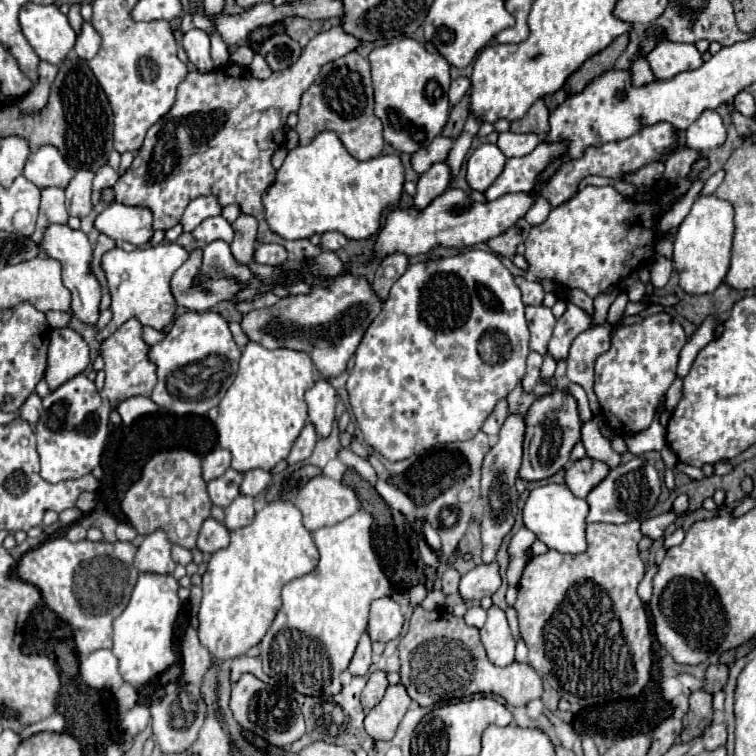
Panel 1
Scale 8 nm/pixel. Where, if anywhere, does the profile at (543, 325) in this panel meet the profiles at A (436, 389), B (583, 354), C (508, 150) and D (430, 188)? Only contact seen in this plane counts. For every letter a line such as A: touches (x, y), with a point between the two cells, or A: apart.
A: touches (528, 327)
B: apart
C: apart
D: apart

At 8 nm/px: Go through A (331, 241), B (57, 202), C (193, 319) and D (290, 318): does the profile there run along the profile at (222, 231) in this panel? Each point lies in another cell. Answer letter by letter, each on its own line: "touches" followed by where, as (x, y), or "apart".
A: apart
B: apart
C: apart
D: apart

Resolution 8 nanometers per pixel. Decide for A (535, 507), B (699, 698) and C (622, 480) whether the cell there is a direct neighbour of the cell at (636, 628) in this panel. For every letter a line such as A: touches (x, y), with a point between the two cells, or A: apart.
A: touches (572, 553)
B: apart
C: touches (614, 523)

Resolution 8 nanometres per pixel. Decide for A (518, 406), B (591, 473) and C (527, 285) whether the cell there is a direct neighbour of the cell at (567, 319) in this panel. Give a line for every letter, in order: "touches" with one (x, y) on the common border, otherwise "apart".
A: apart
B: apart
C: apart

